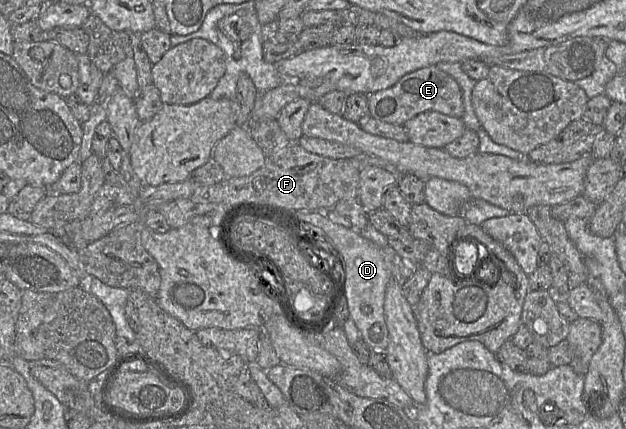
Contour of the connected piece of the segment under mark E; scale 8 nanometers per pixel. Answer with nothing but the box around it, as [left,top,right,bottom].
[368,65,464,126]

